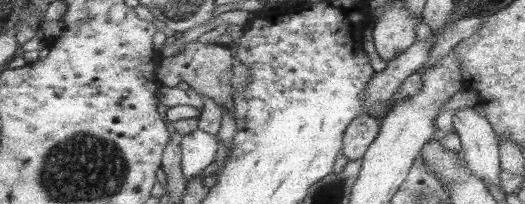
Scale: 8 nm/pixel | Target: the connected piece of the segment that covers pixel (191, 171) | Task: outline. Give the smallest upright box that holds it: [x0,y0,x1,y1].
[182,129,219,179]

